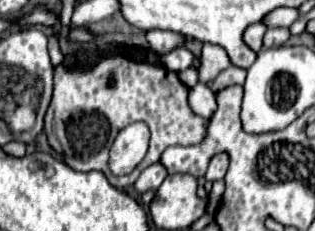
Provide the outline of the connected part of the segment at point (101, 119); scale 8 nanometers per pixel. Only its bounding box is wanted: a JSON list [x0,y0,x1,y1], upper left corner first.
[45,55,207,189]

